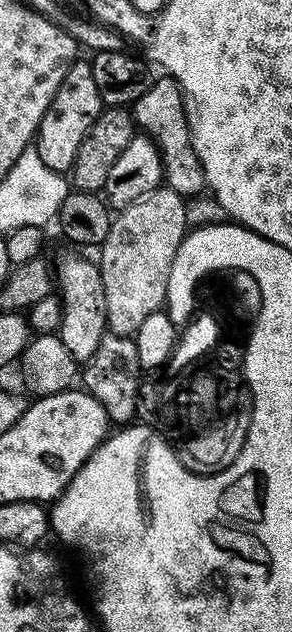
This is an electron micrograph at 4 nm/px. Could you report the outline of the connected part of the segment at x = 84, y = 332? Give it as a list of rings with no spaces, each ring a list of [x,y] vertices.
[[[76,249],[61,250],[57,254],[57,266],[55,262],[55,286],[59,291],[59,297],[62,306],[62,322],[59,329],[63,344],[71,352],[71,356],[75,356],[75,360],[79,364],[89,361],[91,356],[95,356],[95,348],[99,348],[99,344],[103,340],[103,336],[107,333],[105,317],[107,316],[107,308],[105,307],[105,297],[103,296],[103,280],[101,279],[101,268],[96,261],[93,262],[89,258],[84,258]]]

